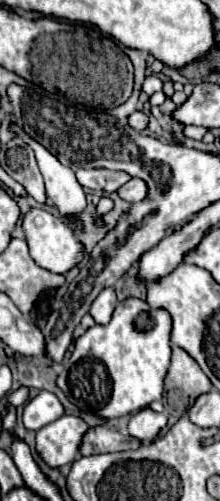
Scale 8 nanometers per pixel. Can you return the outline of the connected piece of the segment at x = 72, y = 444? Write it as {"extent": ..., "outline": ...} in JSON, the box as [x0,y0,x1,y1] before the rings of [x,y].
{"extent":[37,416,89,468],"outline":[[[61,416],[37,432],[37,454],[51,468],[61,468],[79,458],[83,434],[89,424],[79,416]]]}

